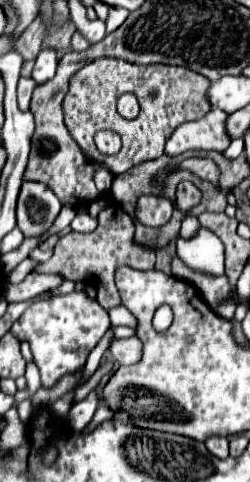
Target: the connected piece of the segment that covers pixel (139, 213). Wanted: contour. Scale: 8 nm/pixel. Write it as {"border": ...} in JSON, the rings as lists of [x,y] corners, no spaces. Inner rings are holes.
{"border":[[[142,196],[136,206],[136,218],[146,226],[164,226],[172,216],[174,204],[166,196]]]}

